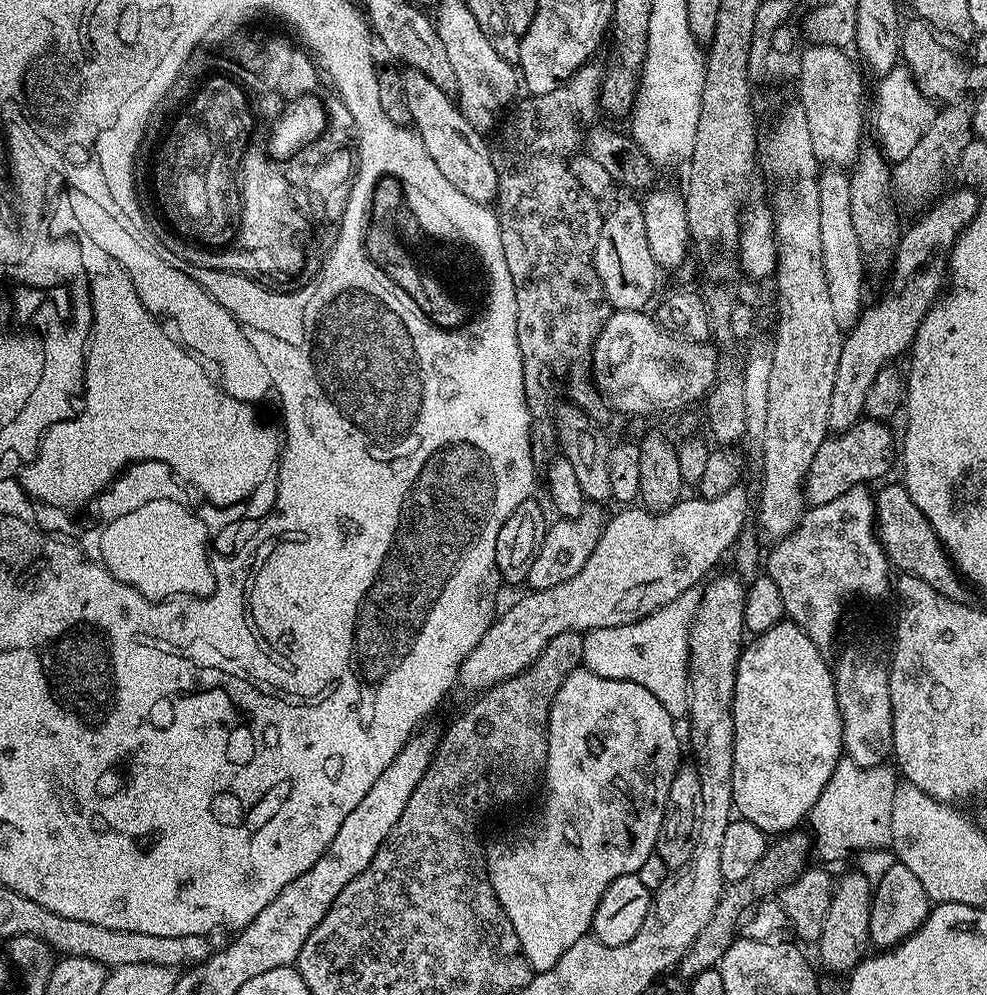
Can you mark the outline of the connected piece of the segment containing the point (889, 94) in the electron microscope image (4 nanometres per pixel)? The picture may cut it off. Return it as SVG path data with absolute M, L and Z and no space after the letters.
M907 67L891 68L879 77L876 88L876 137L875 143L889 162L904 160L918 146L918 138L926 134L926 126L936 117L933 101L921 94Z

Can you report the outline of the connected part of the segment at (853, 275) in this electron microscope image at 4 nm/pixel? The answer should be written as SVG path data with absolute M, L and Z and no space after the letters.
M831 166L821 171L818 177L818 206L818 222L822 230L822 266L830 294L830 310L834 310L834 322L838 322L840 329L849 330L858 322L865 303L863 284L866 265L860 254L858 234L854 234L854 222L850 222L850 182L847 171Z

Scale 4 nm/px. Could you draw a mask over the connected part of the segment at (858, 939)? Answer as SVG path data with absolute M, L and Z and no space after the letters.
M851 870L835 881L830 898L830 910L826 910L826 922L822 922L822 934L818 941L820 960L832 972L853 972L870 952L870 910L873 887L863 874Z

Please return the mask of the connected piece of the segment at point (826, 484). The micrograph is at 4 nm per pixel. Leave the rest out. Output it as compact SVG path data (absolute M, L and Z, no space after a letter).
M861 418L852 428L825 439L818 448L814 460L810 462L810 470L804 475L803 499L808 499L807 503L811 507L825 505L826 502L832 502L834 498L841 497L846 490L868 484L870 483L868 481L886 475L892 468L892 432L888 427L889 425L883 420Z

